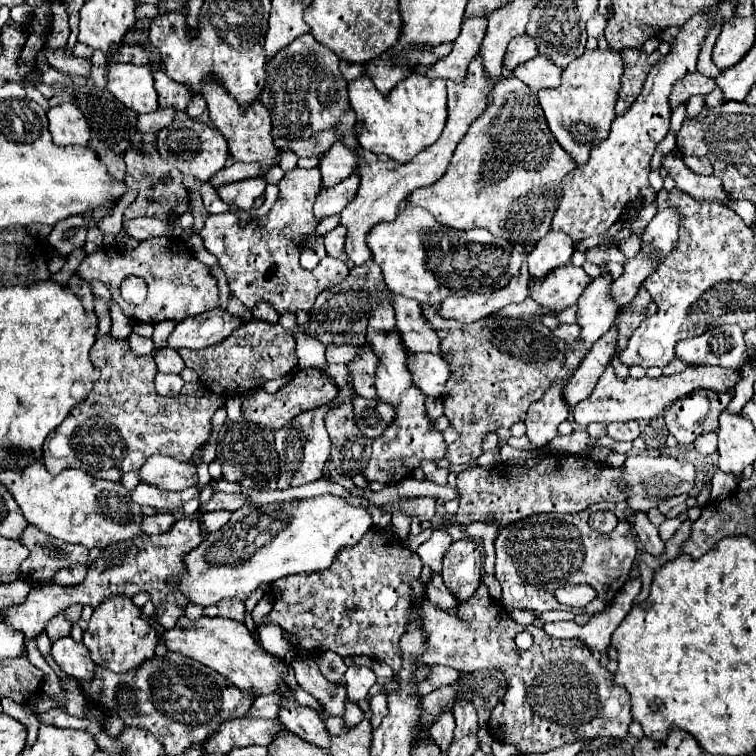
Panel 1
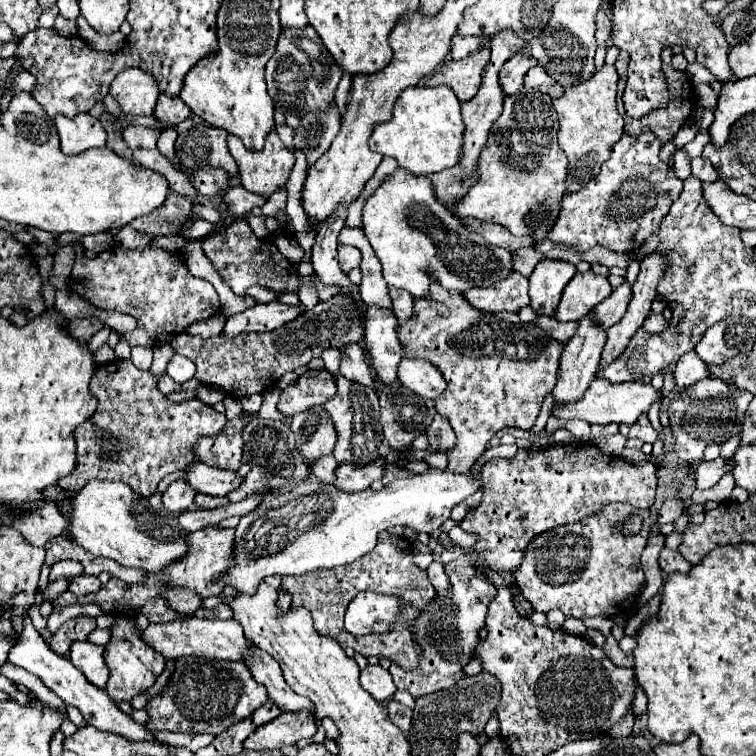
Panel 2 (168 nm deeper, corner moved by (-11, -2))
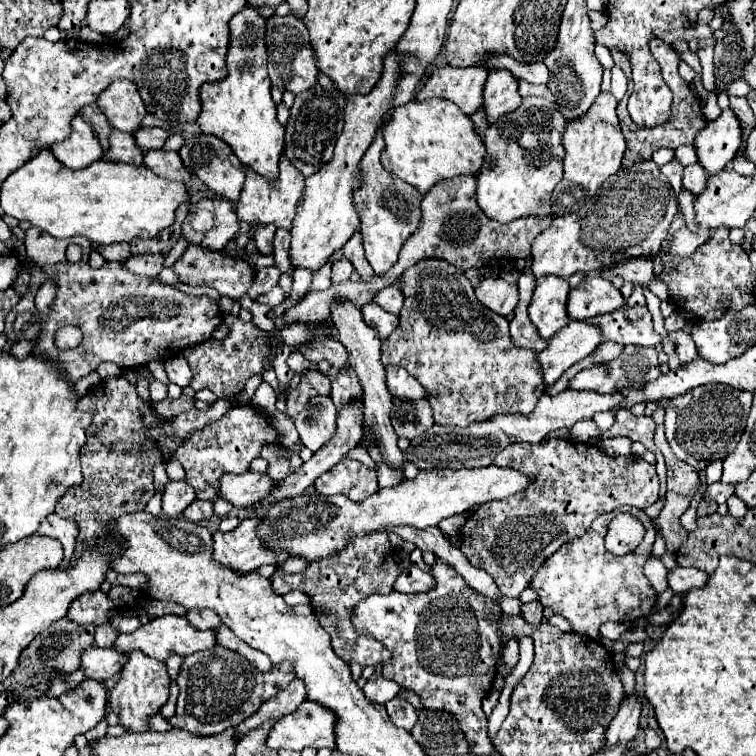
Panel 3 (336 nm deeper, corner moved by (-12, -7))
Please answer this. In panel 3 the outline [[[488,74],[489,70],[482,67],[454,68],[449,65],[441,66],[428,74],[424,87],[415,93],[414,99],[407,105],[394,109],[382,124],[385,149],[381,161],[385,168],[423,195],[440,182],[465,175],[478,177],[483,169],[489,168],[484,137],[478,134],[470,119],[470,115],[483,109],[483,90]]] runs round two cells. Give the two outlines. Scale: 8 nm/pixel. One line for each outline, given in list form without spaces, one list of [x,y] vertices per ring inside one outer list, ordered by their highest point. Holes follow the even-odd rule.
[[[441,66],[426,76],[424,87],[414,98],[416,102],[443,98],[472,115],[483,109],[483,90],[488,74],[489,70],[477,66]]]
[[[414,98],[407,105],[399,106],[389,113],[382,127],[385,142],[384,153],[381,157],[383,165],[389,172],[394,173],[423,195],[440,182],[465,175],[478,177],[483,169],[490,167],[483,135],[478,134],[475,130],[470,115],[462,112],[449,100],[432,98],[425,102],[416,102]]]

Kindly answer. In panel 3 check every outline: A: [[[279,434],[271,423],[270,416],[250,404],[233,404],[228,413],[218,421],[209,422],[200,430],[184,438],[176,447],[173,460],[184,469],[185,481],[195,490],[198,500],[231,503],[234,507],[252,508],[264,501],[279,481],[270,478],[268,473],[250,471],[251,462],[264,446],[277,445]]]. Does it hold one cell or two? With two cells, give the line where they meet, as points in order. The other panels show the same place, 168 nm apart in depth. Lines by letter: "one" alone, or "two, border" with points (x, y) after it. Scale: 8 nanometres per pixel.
A: two, border (249, 471), (236, 474), (225, 473), (219, 480), (219, 499)

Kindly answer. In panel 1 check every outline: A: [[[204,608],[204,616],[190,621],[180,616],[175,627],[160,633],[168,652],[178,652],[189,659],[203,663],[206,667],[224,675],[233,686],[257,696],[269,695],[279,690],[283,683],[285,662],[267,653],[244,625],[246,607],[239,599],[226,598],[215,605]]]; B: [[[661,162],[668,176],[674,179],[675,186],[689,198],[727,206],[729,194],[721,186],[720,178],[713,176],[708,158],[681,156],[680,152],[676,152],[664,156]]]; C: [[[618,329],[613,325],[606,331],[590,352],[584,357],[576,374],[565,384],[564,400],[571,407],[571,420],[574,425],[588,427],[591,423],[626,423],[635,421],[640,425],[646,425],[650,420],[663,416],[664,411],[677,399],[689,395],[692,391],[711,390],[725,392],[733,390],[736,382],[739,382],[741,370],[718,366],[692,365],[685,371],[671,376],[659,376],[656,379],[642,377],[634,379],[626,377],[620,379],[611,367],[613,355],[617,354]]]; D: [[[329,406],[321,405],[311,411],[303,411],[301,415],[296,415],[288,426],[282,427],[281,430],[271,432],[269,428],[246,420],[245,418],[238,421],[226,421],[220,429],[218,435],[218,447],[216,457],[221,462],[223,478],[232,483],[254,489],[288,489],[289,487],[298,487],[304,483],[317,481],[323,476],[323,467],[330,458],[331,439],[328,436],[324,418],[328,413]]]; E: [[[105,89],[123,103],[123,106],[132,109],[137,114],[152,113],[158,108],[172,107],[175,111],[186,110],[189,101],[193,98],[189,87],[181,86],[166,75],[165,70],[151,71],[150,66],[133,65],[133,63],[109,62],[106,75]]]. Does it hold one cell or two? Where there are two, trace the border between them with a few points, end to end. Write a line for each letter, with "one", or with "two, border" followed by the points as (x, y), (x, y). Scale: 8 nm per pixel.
A: two, border (204, 616), (223, 616), (243, 622)
B: two, border (683, 156), (683, 162), (692, 171), (697, 174), (712, 176)
C: two, border (610, 366), (598, 377), (591, 393), (571, 408)
D: two, border (275, 432), (274, 447), (279, 464), (279, 476), (276, 481), (277, 487)
E: two, border (153, 71), (153, 86), (159, 107)

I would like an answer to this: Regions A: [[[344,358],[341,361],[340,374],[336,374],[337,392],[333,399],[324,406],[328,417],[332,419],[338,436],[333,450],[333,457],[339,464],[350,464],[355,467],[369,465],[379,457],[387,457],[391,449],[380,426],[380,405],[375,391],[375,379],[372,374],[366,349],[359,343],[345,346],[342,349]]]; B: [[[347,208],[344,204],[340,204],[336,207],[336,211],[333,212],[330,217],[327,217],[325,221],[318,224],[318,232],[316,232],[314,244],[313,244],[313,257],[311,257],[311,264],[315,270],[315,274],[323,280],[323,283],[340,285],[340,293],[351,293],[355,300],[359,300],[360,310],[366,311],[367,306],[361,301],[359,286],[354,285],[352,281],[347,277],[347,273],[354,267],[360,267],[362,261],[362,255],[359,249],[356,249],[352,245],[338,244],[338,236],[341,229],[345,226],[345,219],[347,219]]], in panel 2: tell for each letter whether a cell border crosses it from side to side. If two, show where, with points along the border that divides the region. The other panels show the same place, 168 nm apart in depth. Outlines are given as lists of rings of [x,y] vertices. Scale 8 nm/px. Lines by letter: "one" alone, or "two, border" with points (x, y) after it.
A: two, border (340, 374), (356, 383), (373, 388)
B: two, border (338, 244), (337, 263), (346, 274)

